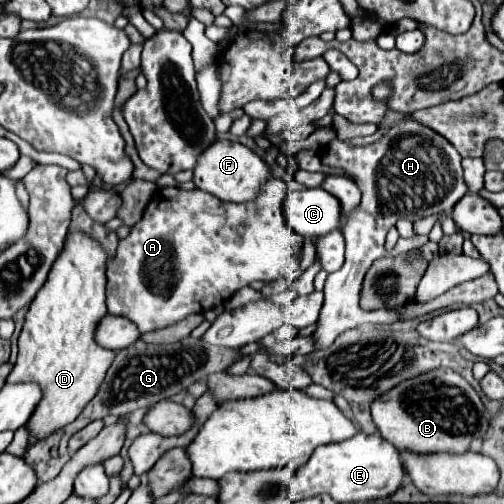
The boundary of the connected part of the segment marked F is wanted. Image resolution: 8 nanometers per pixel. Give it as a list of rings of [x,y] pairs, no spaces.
[[[216,140],[208,150],[204,150],[204,154],[200,156],[200,162],[196,164],[196,170],[194,170],[196,188],[210,192],[224,202],[254,200],[262,192],[262,186],[272,178],[274,176],[272,176],[270,166],[260,156],[256,156],[244,144],[232,142],[232,140]]]

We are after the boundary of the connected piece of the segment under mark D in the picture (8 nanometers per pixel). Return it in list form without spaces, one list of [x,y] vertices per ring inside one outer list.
[[[72,232],[58,254],[46,284],[32,300],[18,338],[18,360],[8,382],[40,382],[44,398],[28,420],[30,444],[76,420],[96,396],[116,352],[98,346],[96,328],[106,316],[106,262],[108,254],[84,232]]]

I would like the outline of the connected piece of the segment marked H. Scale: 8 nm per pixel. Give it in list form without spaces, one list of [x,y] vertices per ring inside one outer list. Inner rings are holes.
[[[386,110],[378,128],[386,128],[386,134],[372,144],[352,146],[336,138],[322,150],[322,164],[344,170],[360,188],[362,200],[346,216],[342,226],[346,240],[344,266],[326,278],[324,306],[312,334],[316,350],[330,348],[336,336],[348,328],[364,323],[391,324],[400,320],[398,313],[386,308],[375,310],[375,315],[369,315],[358,306],[366,270],[376,258],[384,256],[386,234],[400,218],[416,222],[442,210],[452,210],[456,202],[468,192],[462,176],[462,156],[436,130],[414,120],[412,114],[396,110]]]

